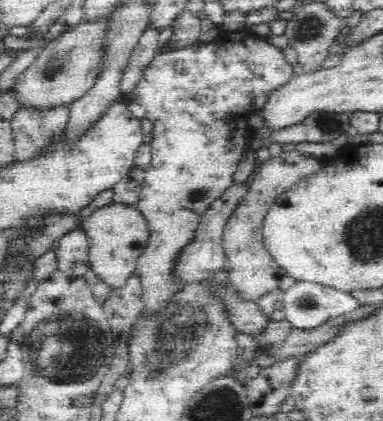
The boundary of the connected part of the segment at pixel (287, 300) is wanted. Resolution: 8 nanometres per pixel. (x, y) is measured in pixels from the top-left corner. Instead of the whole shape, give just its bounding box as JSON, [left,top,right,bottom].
[280,283,362,329]

